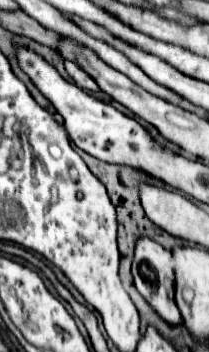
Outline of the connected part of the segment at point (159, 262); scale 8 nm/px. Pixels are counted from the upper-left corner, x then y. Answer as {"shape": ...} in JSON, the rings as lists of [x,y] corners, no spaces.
{"shape":[[[137,238],[135,242],[135,258],[133,258],[133,280],[139,294],[157,310],[157,314],[169,324],[181,324],[181,312],[175,304],[175,282],[171,268],[171,252],[159,246],[159,242],[151,238]]]}

